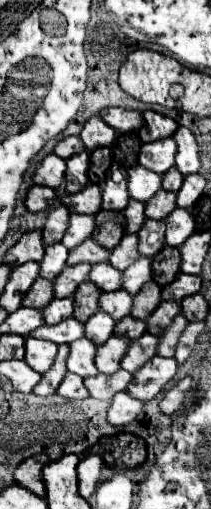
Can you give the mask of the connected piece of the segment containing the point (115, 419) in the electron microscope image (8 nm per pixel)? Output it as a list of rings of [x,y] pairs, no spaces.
[[[121,391],[119,395],[115,395],[111,407],[109,407],[109,413],[107,413],[107,419],[111,425],[127,425],[131,421],[137,419],[137,415],[141,415],[145,403],[141,399],[135,399],[133,395],[129,395],[127,391]]]

